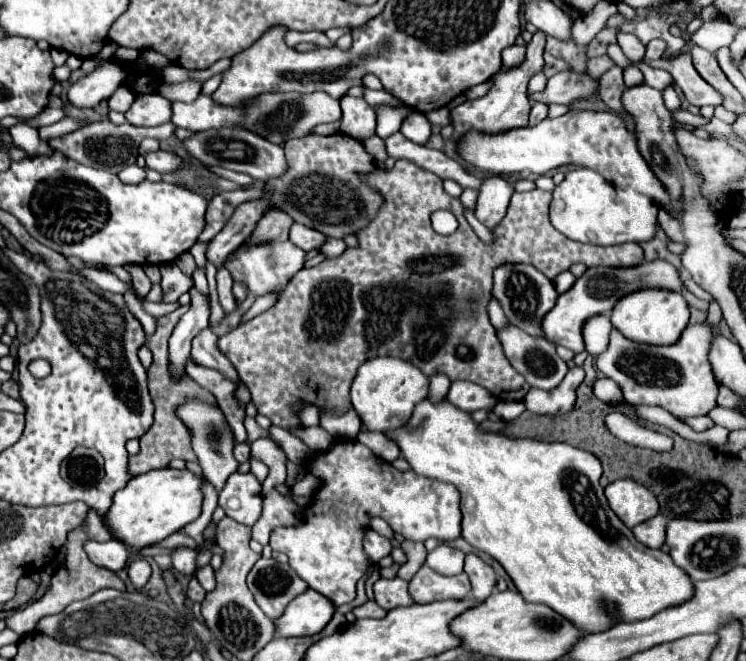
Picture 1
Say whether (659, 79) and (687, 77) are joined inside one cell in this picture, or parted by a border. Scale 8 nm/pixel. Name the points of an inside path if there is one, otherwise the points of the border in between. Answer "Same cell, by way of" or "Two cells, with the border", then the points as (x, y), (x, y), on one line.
Two cells, with the border (642, 61), (652, 67), (666, 70), (672, 75), (672, 78), (674, 78), (675, 82)

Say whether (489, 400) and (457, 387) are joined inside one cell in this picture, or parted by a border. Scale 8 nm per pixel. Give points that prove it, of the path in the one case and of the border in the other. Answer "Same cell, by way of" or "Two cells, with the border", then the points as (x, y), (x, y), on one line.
Same cell, by way of (479, 392)

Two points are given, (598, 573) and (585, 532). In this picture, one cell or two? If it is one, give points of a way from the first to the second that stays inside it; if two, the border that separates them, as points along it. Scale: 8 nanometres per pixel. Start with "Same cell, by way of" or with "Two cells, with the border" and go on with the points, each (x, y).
Same cell, by way of (600, 570)

